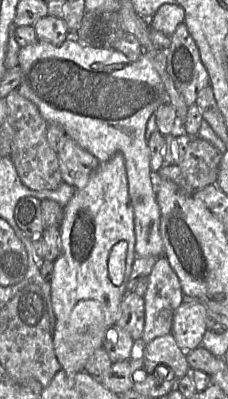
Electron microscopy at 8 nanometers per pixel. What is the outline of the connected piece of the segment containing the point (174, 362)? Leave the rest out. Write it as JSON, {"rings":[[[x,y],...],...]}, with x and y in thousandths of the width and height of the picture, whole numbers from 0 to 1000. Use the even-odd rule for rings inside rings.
{"rings":[[[754,835],[689,845],[649,862],[614,865],[601,885],[649,905],[737,917],[776,952],[838,932],[816,902],[816,880],[776,865]]]}

